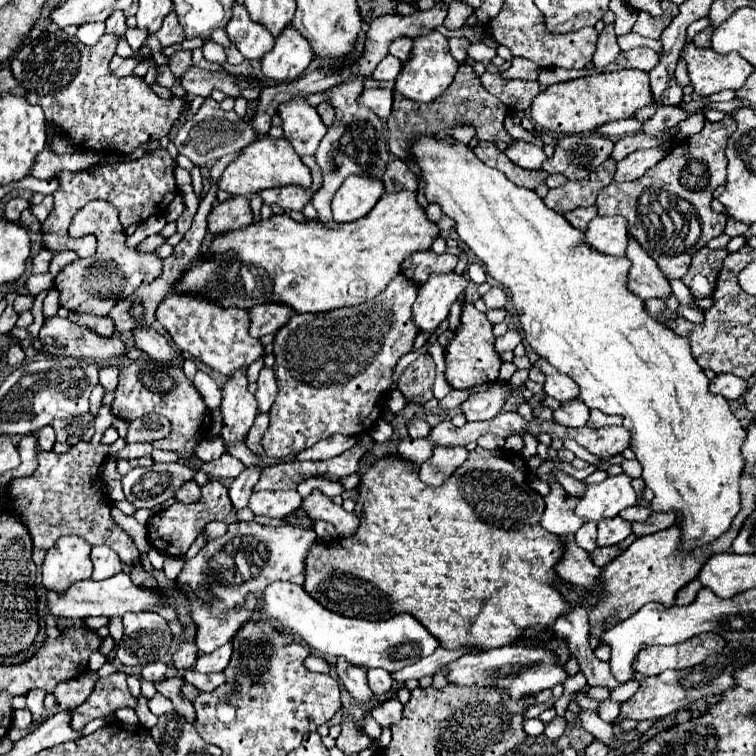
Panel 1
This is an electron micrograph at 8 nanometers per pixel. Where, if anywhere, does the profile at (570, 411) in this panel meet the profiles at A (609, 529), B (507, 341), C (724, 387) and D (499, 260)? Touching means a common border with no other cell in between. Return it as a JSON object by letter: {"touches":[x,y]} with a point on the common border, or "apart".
{"A":"apart","B":"apart","C":"apart","D":{"touches":[585,403]}}

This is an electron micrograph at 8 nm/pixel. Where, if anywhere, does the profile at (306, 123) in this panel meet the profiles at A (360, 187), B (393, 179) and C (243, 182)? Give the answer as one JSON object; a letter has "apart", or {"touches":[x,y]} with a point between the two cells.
{"A":"apart","B":"apart","C":{"touches":[292,146]}}

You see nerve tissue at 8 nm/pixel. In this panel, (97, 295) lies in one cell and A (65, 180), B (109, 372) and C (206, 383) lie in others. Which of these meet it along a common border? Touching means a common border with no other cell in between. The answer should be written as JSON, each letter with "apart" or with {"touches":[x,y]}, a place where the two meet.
{"A":{"touches":[91,234]},"B":"apart","C":"apart"}

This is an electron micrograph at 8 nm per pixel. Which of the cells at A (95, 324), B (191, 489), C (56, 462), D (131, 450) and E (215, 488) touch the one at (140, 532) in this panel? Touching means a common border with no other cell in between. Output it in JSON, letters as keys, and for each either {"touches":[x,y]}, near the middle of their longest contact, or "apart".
{"A":"apart","B":"apart","C":{"touches":[124,531]},"D":"apart","E":{"touches":[148,536]}}

